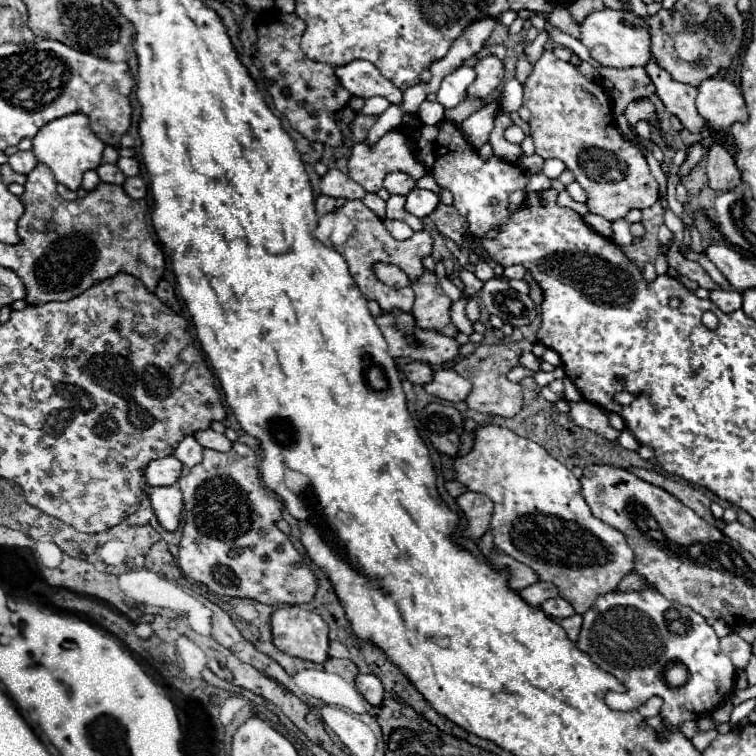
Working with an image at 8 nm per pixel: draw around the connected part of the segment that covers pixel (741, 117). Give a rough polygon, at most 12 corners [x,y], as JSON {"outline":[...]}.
{"outline":[[723,77],[699,85],[697,111],[727,129],[749,115],[741,91]]}

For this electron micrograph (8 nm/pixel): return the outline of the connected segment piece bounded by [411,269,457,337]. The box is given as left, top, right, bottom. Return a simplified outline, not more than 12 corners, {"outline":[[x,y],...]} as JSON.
{"outline":[[427,271],[411,283],[421,327],[457,335],[451,299]]}

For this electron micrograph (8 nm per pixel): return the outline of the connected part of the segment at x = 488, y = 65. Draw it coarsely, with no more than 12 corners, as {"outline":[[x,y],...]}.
{"outline":[[487,55],[475,65],[477,79],[469,95],[491,97],[497,93],[505,65]]}

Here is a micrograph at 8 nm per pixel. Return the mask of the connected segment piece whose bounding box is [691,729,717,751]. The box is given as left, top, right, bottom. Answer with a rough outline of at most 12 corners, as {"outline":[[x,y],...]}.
{"outline":[[699,731],[691,741],[699,751],[709,747],[717,731]]}

